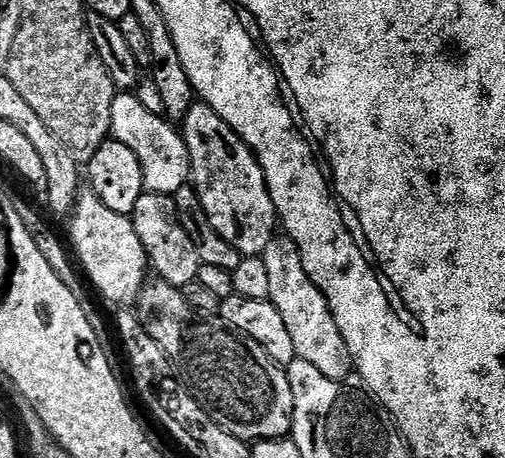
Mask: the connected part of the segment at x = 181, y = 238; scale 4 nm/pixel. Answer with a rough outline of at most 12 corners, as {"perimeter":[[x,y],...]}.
{"perimeter":[[145,193],[130,218],[151,270],[183,289],[201,262],[173,196]]}

